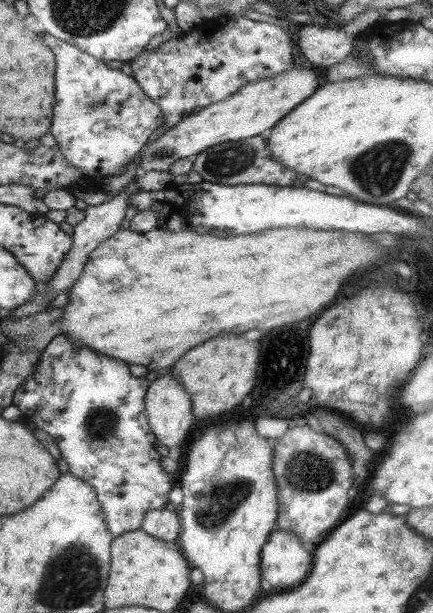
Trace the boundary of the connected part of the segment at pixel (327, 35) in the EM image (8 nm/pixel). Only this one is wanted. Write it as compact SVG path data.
M300 24L295 40L301 54L314 66L333 66L343 62L353 52L353 39L335 26Z

